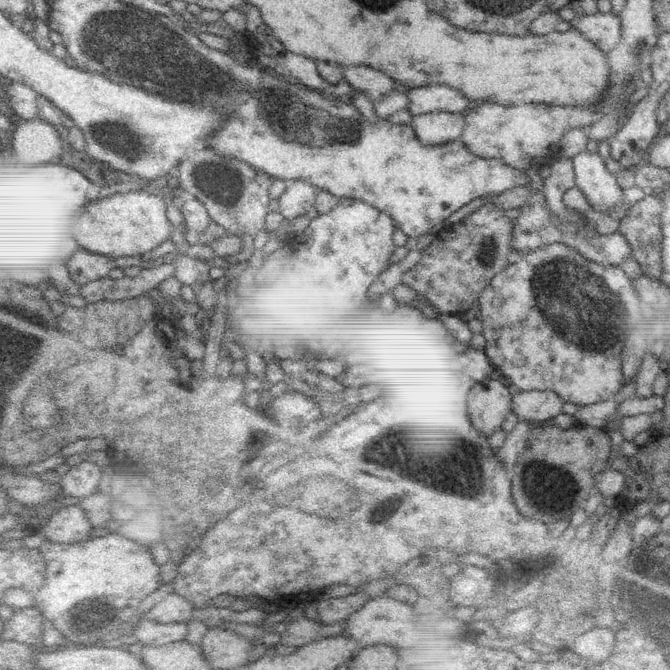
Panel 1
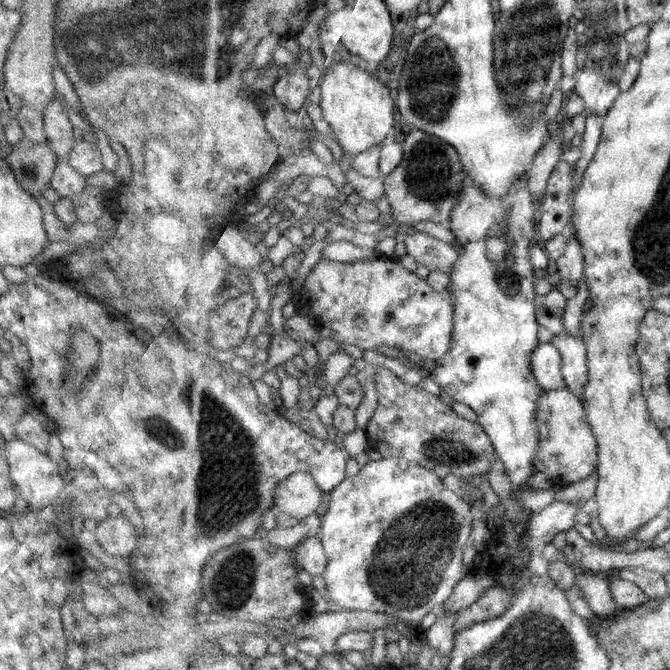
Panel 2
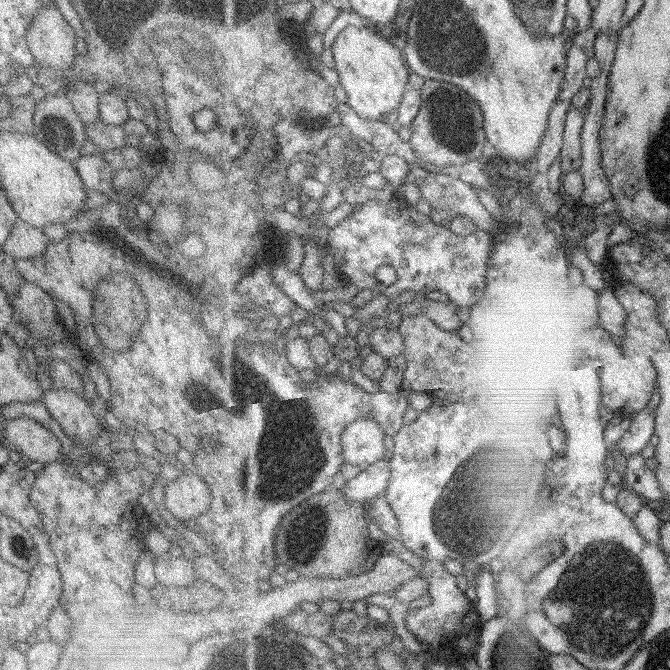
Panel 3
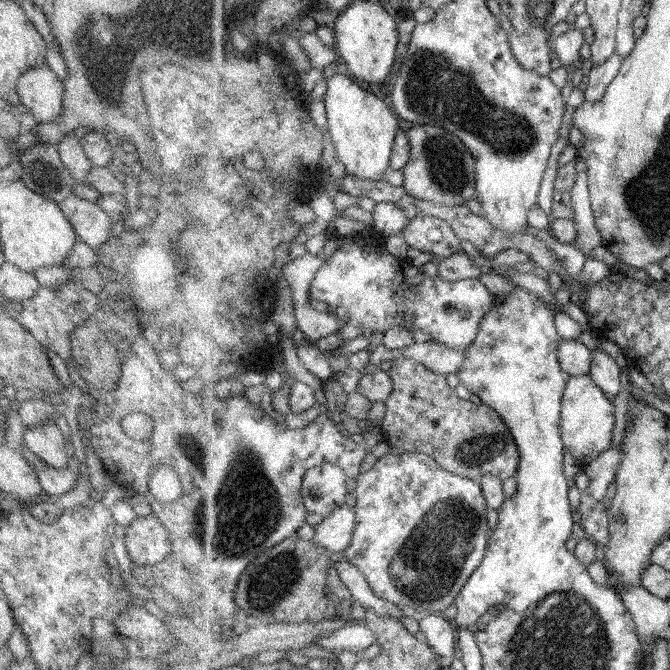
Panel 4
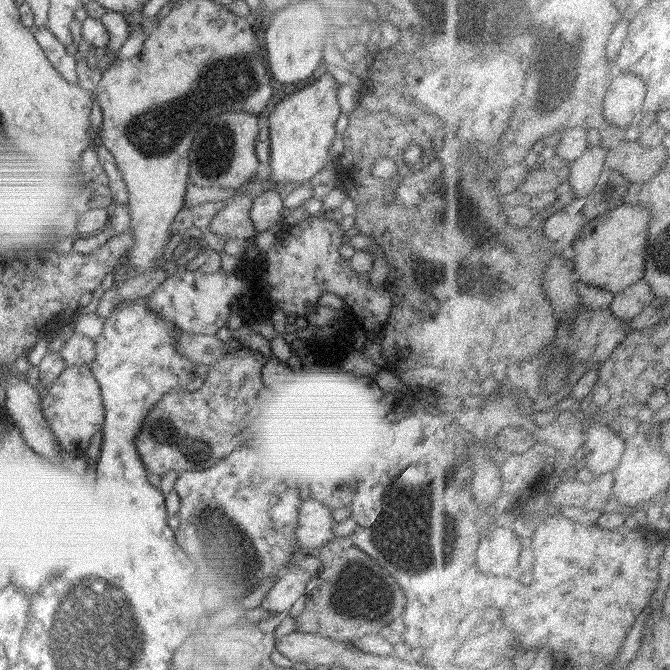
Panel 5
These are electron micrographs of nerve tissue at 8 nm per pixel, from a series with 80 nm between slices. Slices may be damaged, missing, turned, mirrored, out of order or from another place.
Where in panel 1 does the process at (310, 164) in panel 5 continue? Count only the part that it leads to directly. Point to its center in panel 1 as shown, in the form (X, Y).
(122, 224)

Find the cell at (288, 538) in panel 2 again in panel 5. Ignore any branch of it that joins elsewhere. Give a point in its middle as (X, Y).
(313, 527)

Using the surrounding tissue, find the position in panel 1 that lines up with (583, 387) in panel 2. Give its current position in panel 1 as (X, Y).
(472, 94)

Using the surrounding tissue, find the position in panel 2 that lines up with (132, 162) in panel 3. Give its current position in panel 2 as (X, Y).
(103, 212)

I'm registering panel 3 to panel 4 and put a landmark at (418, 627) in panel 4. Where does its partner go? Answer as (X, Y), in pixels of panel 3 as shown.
(462, 576)

